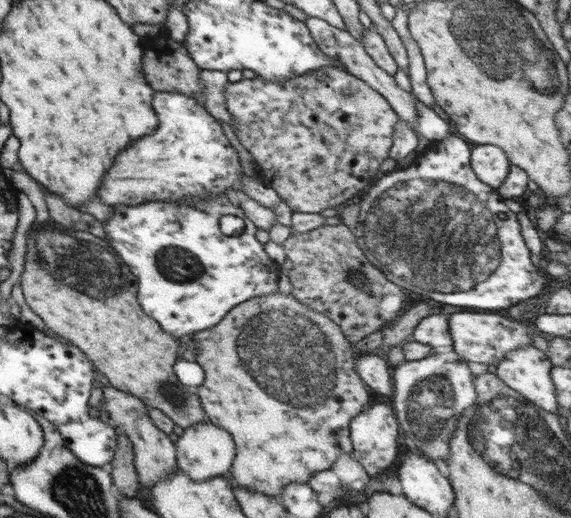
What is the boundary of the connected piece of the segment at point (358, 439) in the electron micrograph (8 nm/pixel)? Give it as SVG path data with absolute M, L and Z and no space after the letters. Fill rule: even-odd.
M372 402L349 422L349 437L353 442L353 455L364 467L368 476L375 480L383 471L394 472L398 459L398 421L393 406L386 402Z

